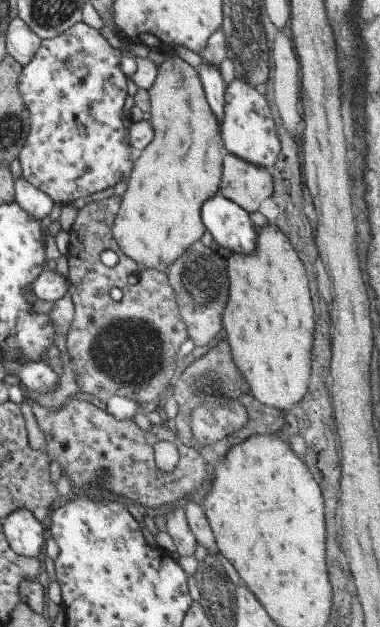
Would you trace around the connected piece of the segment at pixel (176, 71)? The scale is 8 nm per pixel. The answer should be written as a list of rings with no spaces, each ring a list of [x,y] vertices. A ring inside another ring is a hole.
[[[167,57],[158,67],[156,82],[148,93],[151,111],[147,117],[156,136],[134,161],[112,232],[129,257],[144,266],[168,270],[205,233],[200,210],[205,201],[218,193],[217,185],[220,185],[219,177],[222,177],[219,149],[223,149],[224,143],[221,127],[204,95],[198,68],[189,65],[185,59]]]

